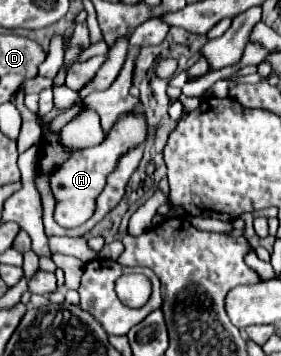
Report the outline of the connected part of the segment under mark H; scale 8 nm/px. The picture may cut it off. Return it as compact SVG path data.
M128 113L120 117L120 121L112 127L112 131L106 135L106 139L100 145L88 147L80 153L74 153L56 175L52 175L52 193L56 197L56 209L54 209L54 221L62 227L78 227L80 223L86 223L96 209L96 199L104 189L106 175L116 165L116 159L122 155L122 151L128 151L130 147L136 147L146 137L146 121L140 113Z

